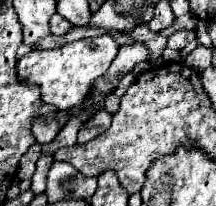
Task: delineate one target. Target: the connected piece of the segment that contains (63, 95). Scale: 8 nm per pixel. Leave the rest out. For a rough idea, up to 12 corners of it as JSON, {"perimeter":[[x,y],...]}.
{"perimeter":[[109,35],[19,59],[17,77],[61,111],[83,103],[119,45]]}

